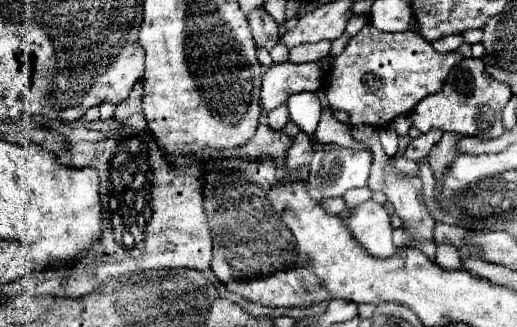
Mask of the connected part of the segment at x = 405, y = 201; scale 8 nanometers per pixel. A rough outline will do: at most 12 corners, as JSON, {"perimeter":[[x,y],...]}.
{"perimeter":[[364,127],[354,141],[374,157],[368,187],[382,191],[422,247],[432,241],[434,219],[422,201],[422,181],[394,173],[394,159]]}

